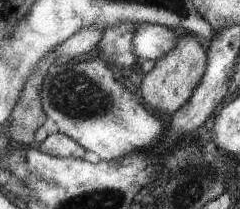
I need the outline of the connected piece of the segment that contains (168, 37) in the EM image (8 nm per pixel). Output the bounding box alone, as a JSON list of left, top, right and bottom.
[132,24,179,60]

